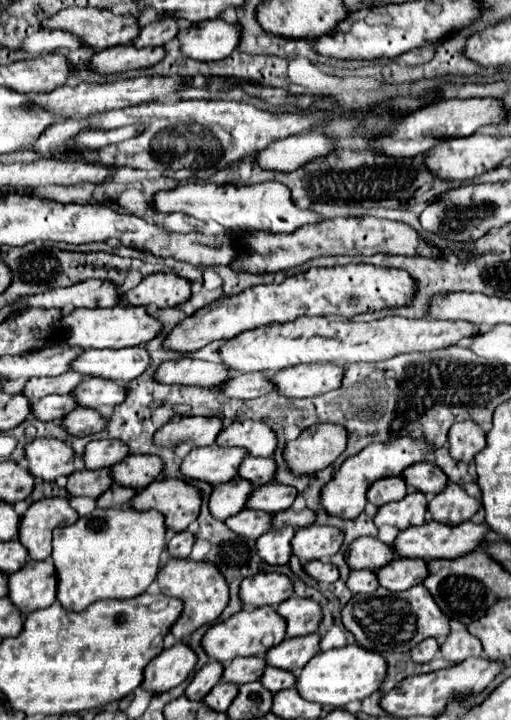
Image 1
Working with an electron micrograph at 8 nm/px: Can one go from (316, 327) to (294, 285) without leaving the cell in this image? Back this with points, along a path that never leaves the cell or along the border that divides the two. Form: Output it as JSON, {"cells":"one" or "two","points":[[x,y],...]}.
{"cells":"two","points":[[235,336],[259,326],[292,322],[303,316],[351,319]]}

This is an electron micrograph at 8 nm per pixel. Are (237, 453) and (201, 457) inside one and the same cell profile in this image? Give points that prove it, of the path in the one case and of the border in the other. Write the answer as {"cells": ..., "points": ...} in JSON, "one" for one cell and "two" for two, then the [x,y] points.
{"cells":"one","points":[[219,462]]}

